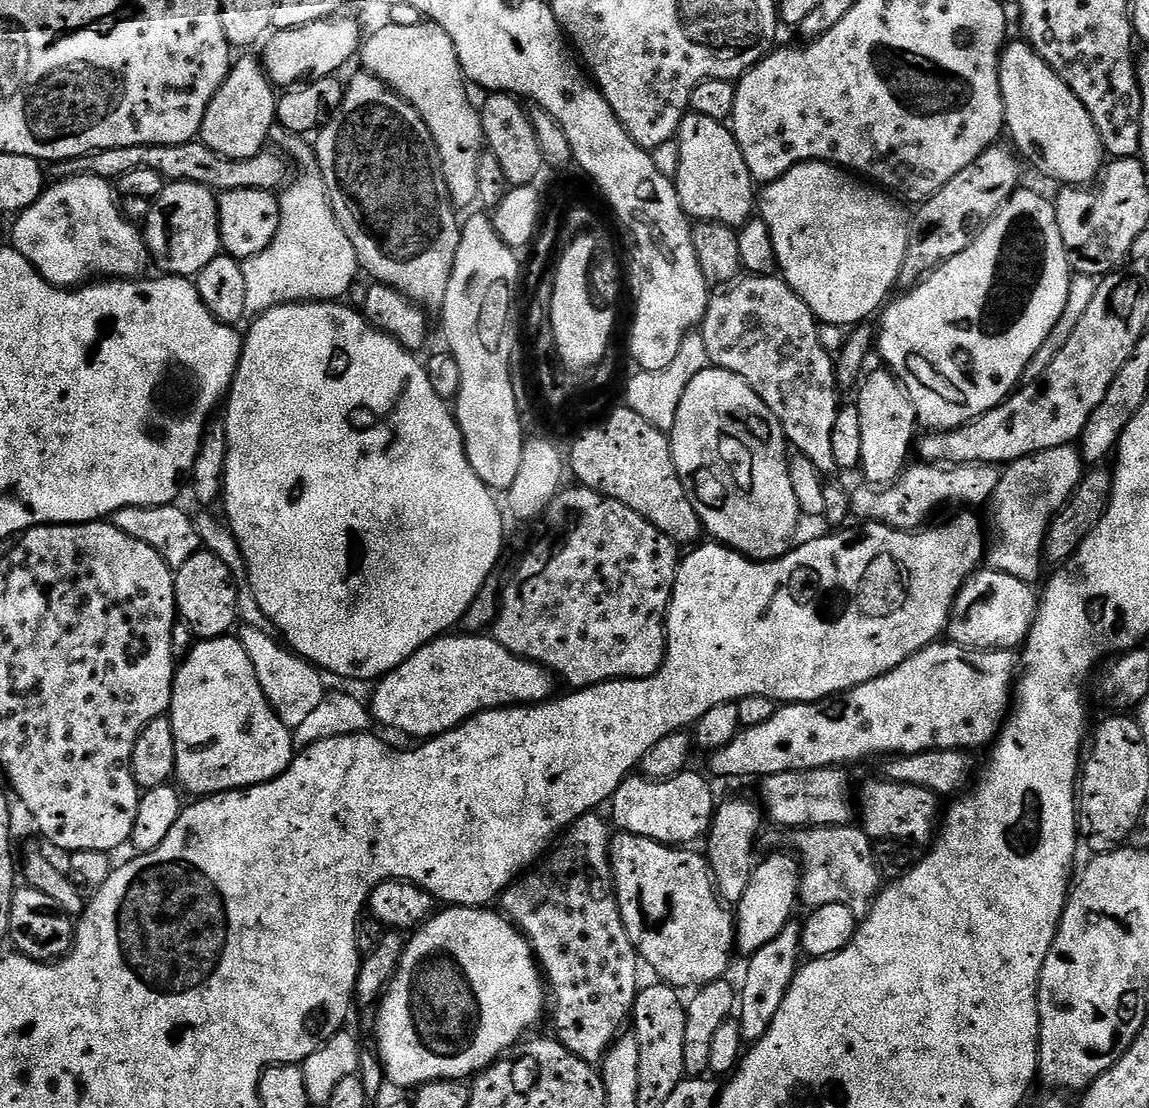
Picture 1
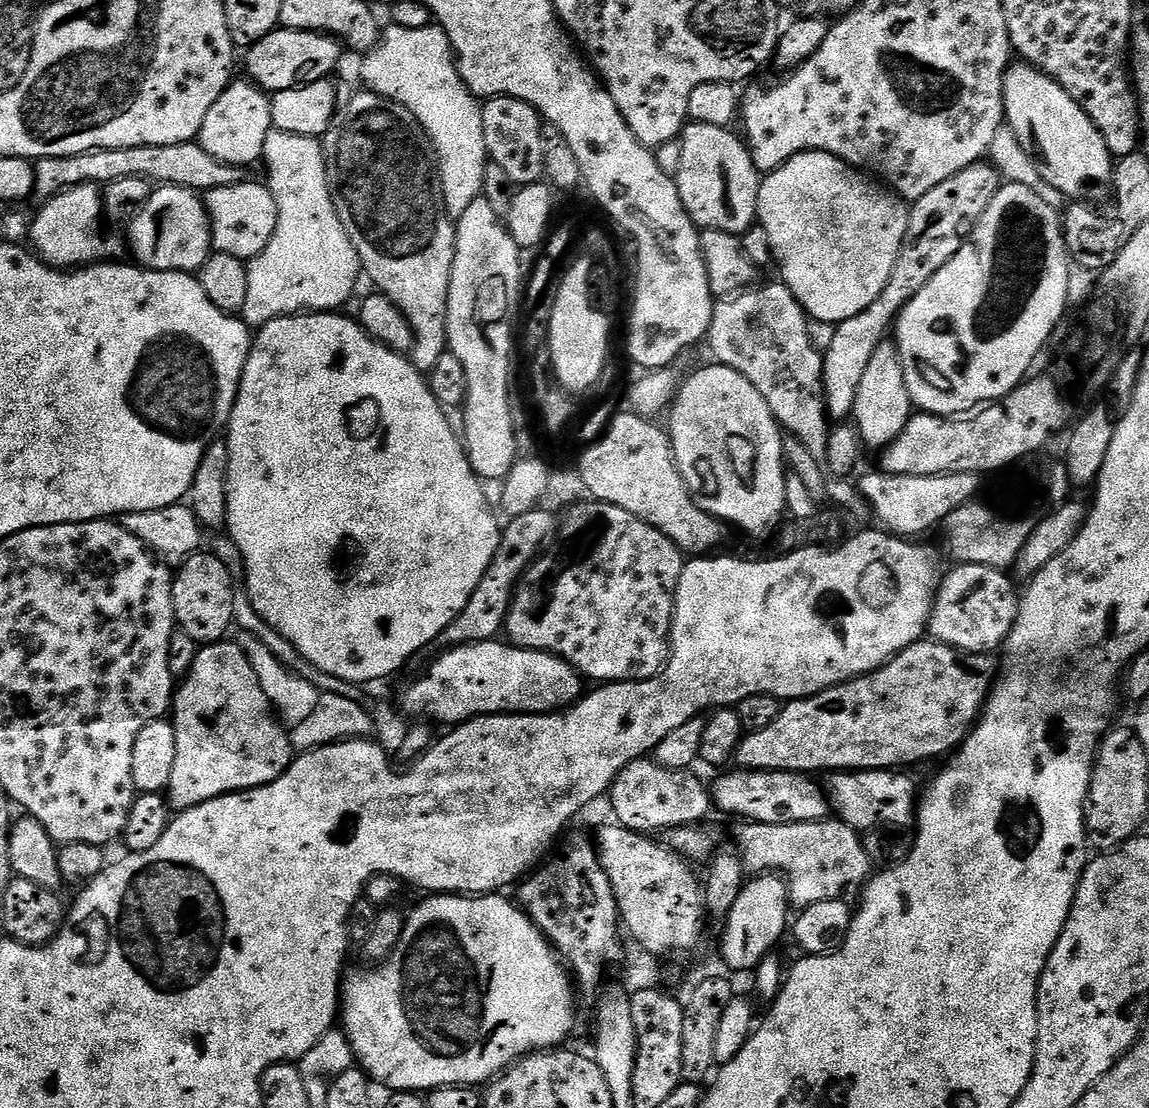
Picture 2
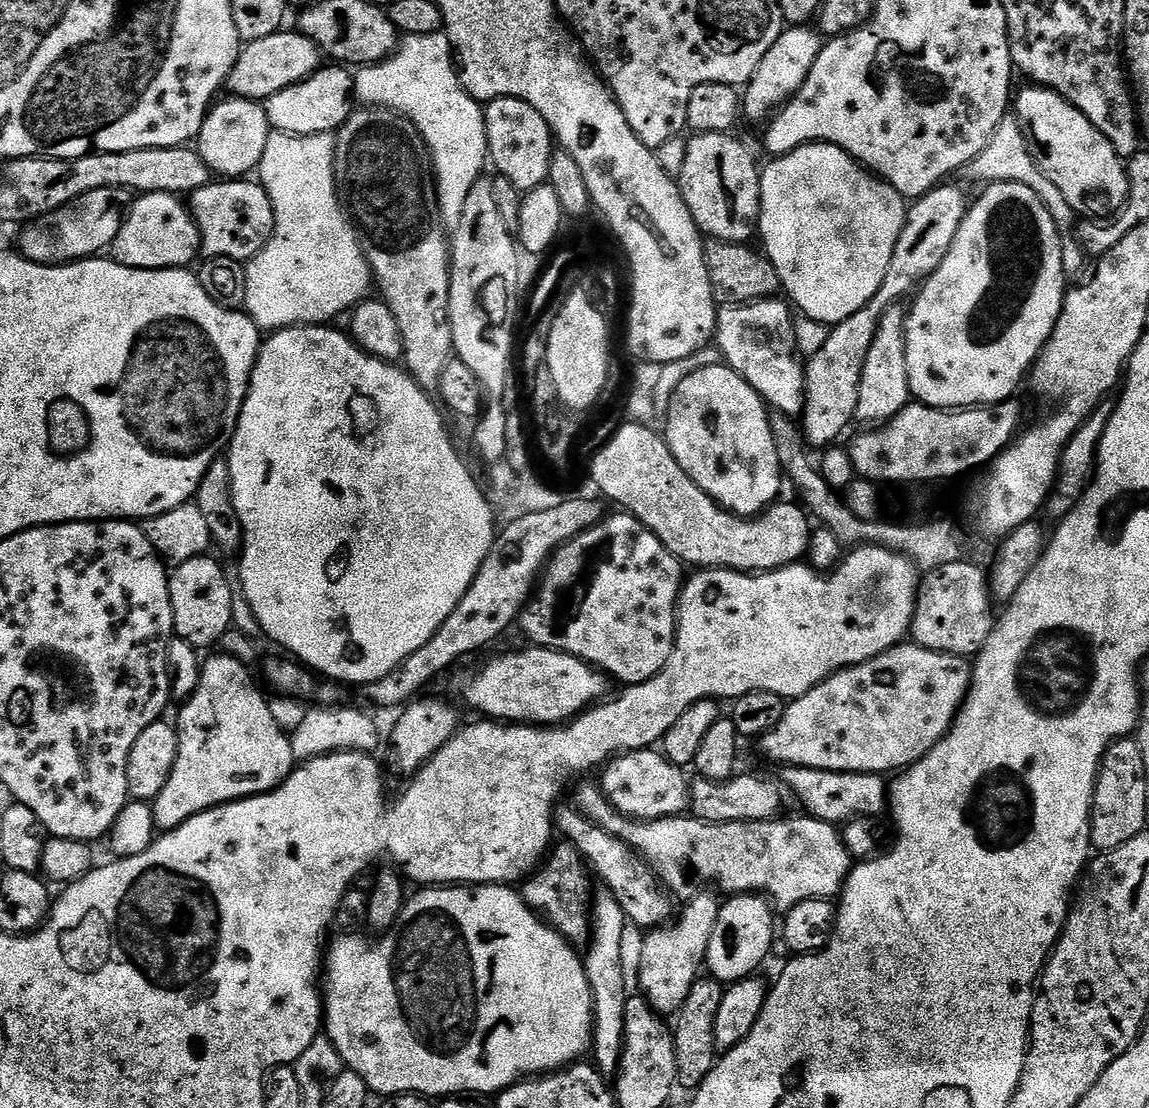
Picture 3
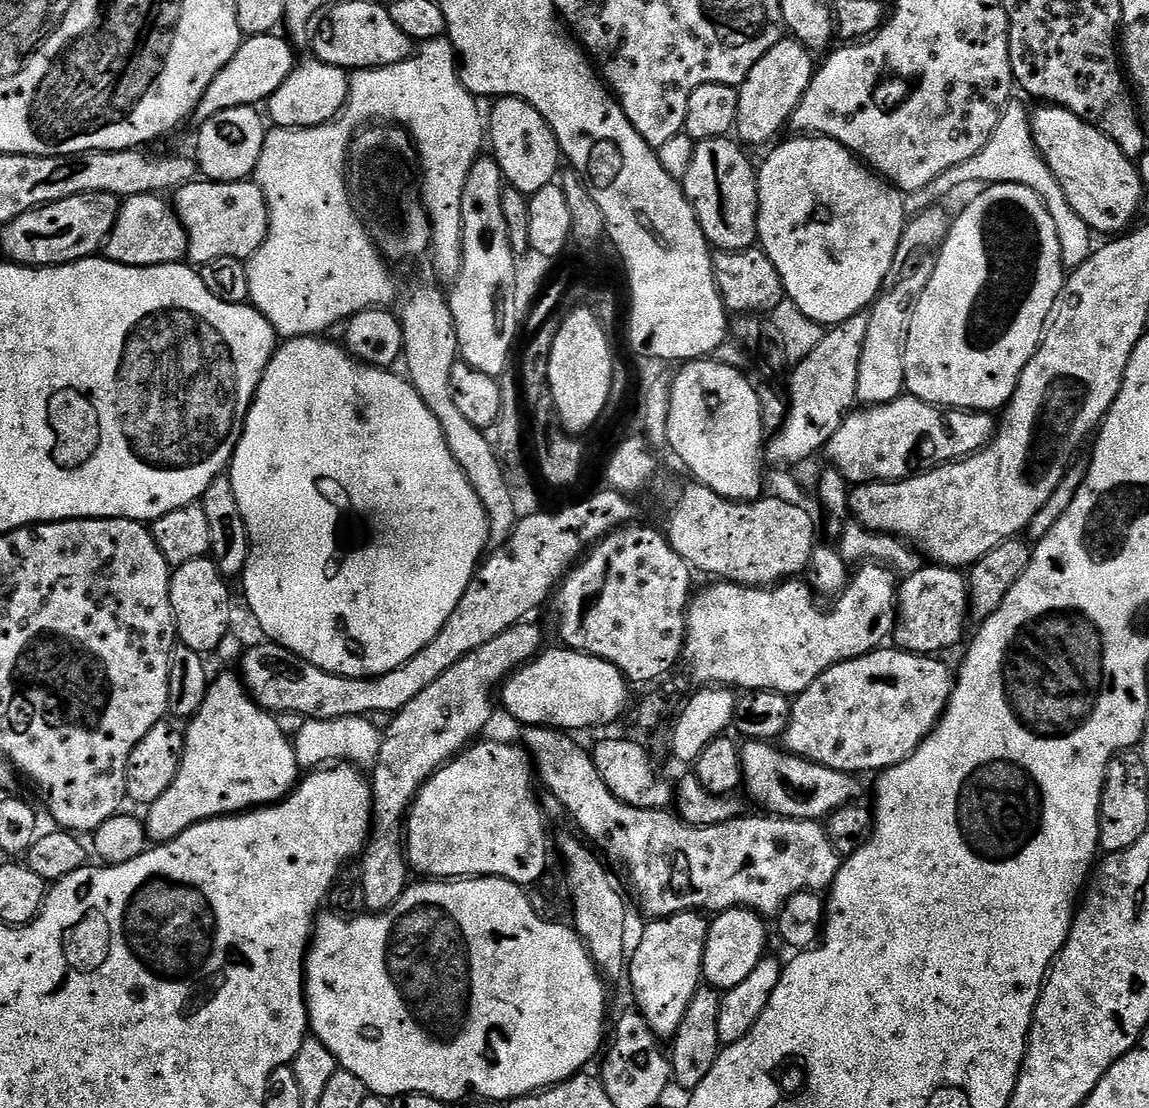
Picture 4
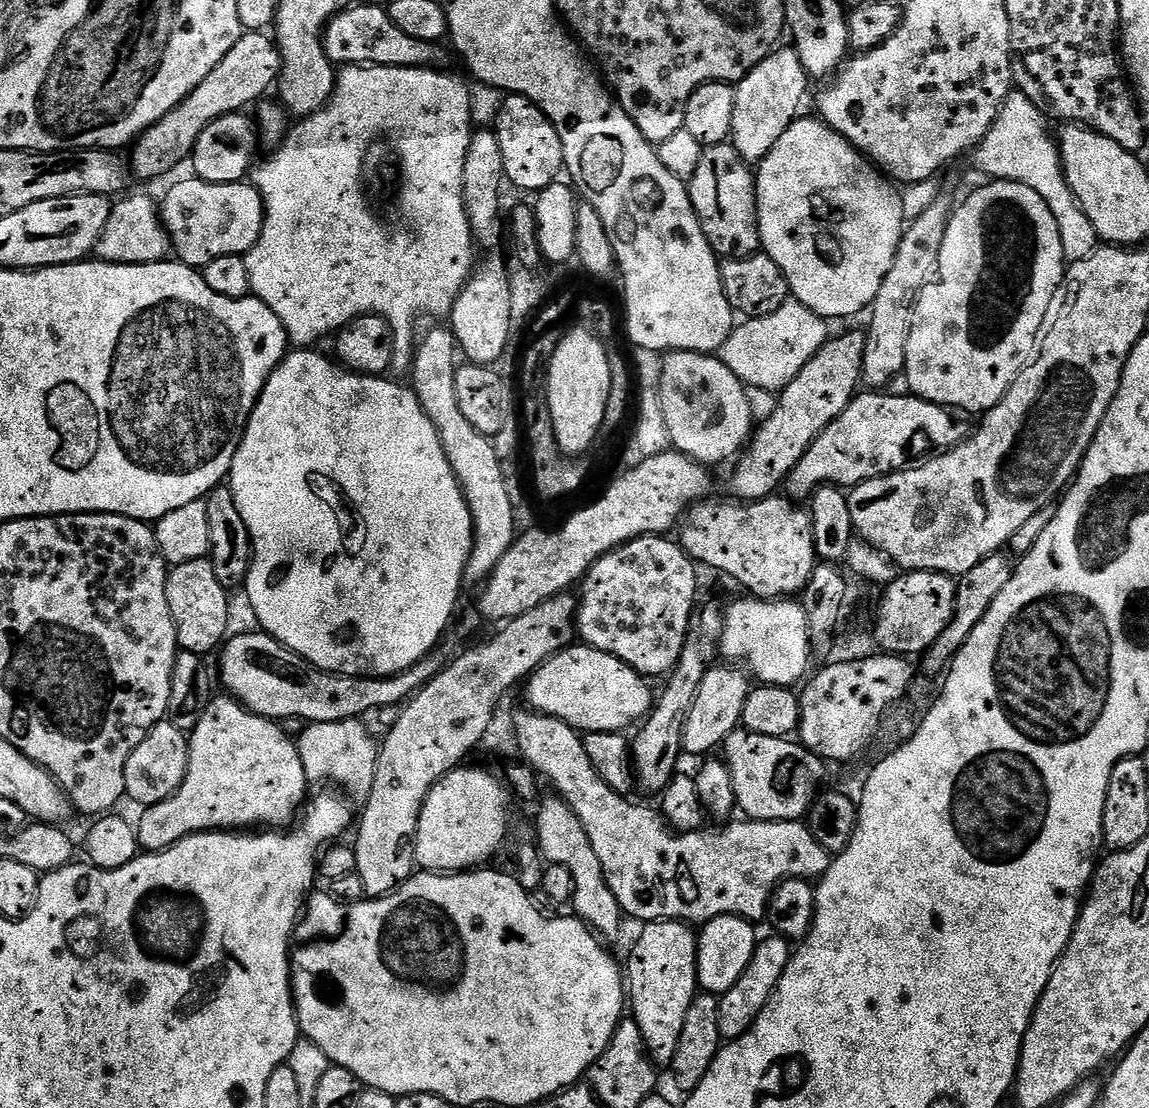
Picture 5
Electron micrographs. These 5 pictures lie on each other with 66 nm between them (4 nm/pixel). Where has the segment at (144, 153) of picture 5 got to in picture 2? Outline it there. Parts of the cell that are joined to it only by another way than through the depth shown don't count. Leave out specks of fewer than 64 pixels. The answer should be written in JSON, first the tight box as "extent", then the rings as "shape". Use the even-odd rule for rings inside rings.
{"extent":[247,27,342,94],"shape":[[[279,27],[247,49],[249,72],[247,75],[251,83],[258,88],[263,88],[269,94],[288,92],[301,83],[300,75],[307,68],[306,80],[309,84],[331,77],[333,75],[331,72],[335,70],[336,63],[340,60],[340,52],[342,53],[340,41],[325,36],[322,32],[299,32]]]}

